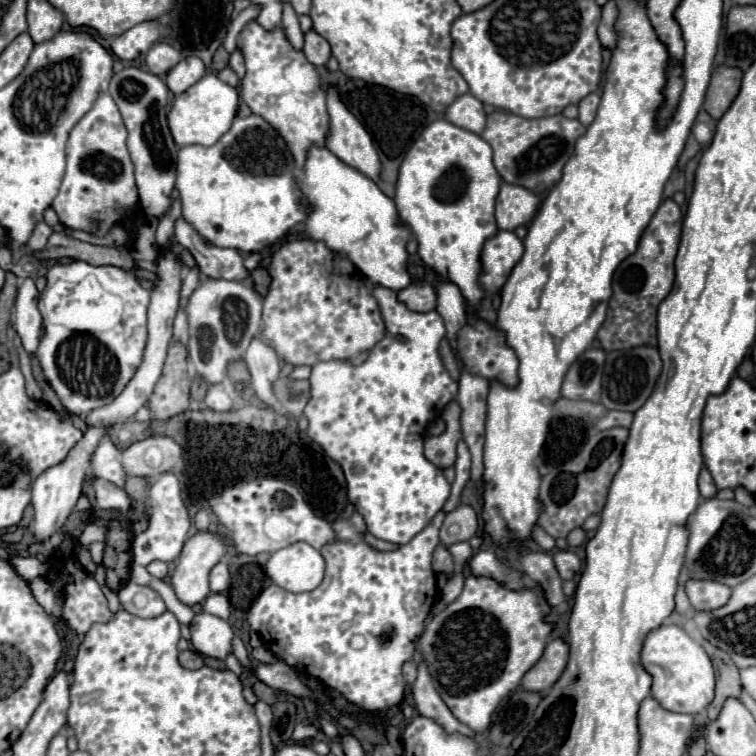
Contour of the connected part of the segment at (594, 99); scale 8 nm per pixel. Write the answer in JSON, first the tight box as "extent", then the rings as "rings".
{"extent":[579,93,599,127],"rings":[[[589,93],[587,97],[583,97],[583,99],[579,101],[579,121],[581,121],[585,127],[595,119],[597,107],[599,107],[599,95],[597,95],[597,93]]]}

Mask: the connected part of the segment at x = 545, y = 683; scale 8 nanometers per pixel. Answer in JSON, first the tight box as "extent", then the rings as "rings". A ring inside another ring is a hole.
{"extent":[521,639,569,691],"rings":[[[563,639],[549,641],[539,663],[523,677],[521,681],[523,689],[525,691],[551,689],[555,679],[559,679],[559,675],[563,673],[563,667],[567,665],[567,655],[569,655],[569,647]]]}

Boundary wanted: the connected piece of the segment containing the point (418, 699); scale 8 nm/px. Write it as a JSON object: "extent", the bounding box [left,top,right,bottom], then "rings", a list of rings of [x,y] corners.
{"extent":[413,663,473,737],"rings":[[[421,663],[419,665],[419,673],[417,673],[417,681],[413,683],[413,699],[415,699],[415,709],[421,715],[427,715],[431,719],[435,719],[447,733],[463,733],[473,737],[473,731],[459,723],[449,707],[443,703],[443,699],[439,697],[439,693],[435,691],[433,683],[431,683],[431,675],[427,671],[427,665]]]}

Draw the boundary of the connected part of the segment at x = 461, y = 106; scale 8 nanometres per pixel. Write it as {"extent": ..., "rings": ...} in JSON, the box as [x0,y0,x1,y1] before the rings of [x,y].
{"extent":[443,93,485,133],"rings":[[[465,93],[459,95],[443,113],[443,119],[451,121],[453,125],[473,131],[473,133],[481,133],[485,127],[485,109],[483,103],[479,99],[475,99],[473,95]]]}

